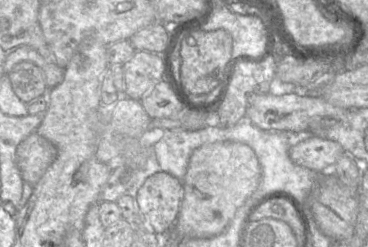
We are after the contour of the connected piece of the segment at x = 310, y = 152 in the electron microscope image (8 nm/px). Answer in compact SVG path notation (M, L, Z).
M318 136L295 142L289 151L293 163L317 173L328 173L344 154L339 143Z

